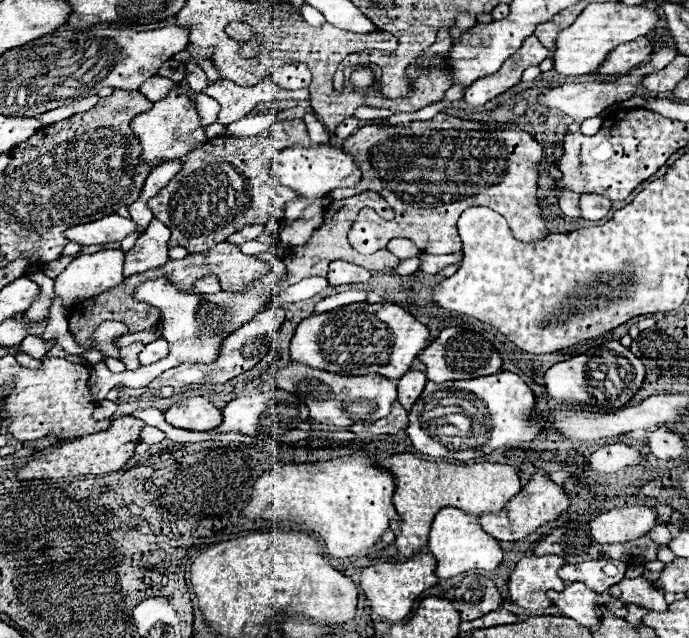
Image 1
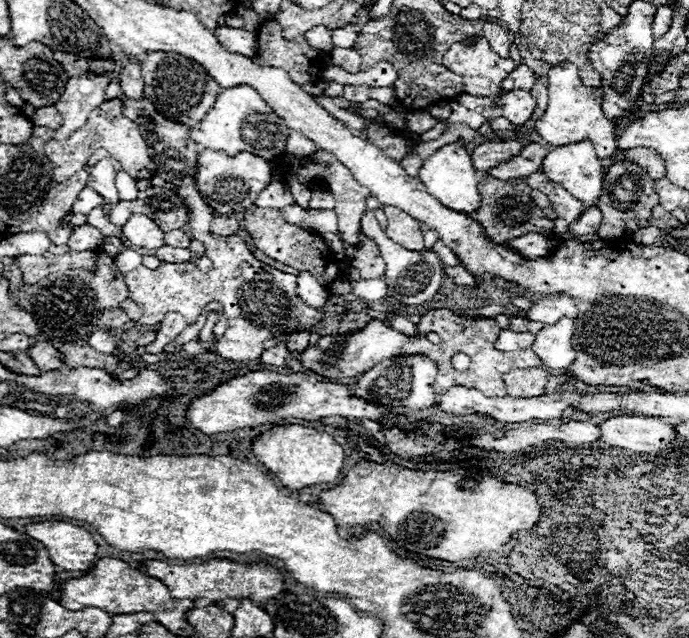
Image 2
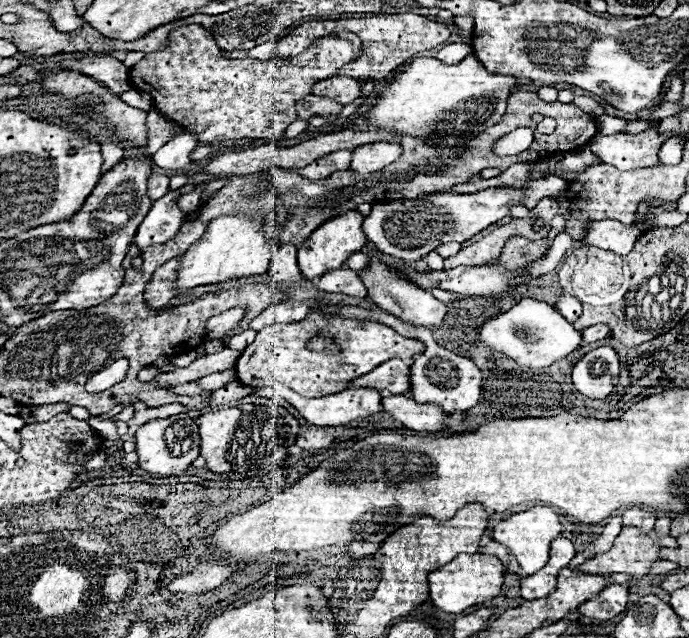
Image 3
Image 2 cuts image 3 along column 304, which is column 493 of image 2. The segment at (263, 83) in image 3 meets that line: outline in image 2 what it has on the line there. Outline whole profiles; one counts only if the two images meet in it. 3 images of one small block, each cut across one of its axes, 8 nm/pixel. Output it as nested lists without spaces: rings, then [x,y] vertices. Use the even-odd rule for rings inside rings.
[[[476,38],[474,44],[466,44],[466,42],[456,42],[454,46],[448,48],[448,54],[444,54],[444,66],[448,66],[448,70],[460,74],[464,78],[464,92],[472,94],[472,96],[496,96],[502,94],[500,90],[500,82],[518,66],[518,62],[514,62],[512,58],[502,58],[498,56],[486,38]]]

